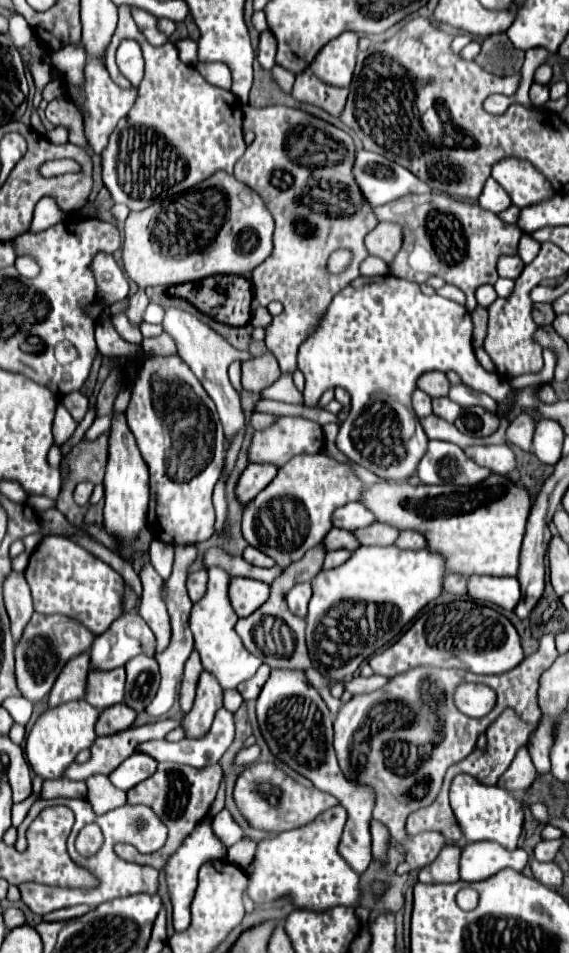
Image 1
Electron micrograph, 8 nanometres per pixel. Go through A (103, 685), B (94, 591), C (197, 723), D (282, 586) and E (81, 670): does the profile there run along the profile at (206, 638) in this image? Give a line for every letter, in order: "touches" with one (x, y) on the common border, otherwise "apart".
A: apart
B: apart
C: touches (214, 678)
D: touches (243, 644)
E: apart

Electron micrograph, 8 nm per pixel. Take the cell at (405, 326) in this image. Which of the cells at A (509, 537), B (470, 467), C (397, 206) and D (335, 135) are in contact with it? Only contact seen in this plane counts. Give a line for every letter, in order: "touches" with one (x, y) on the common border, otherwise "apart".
A: touches (394, 481)
B: touches (422, 457)
C: touches (404, 278)
D: touches (321, 317)

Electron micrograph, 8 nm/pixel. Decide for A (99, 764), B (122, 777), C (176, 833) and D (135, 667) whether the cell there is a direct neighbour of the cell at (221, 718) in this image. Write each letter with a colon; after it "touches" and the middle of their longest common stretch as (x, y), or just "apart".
A: touches (149, 740)
B: touches (149, 755)
C: touches (187, 764)
D: apart

